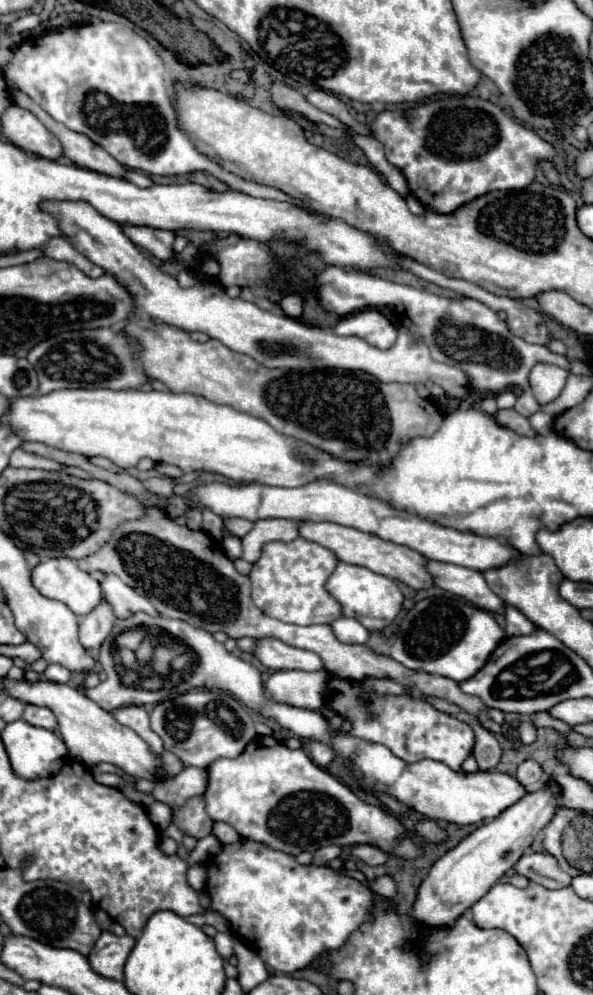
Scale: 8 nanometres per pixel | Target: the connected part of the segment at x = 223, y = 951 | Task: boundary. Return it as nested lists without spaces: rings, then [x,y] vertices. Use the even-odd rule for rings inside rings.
[[[227,931],[227,933],[217,933],[213,939],[215,939],[215,947],[217,947],[219,955],[229,959],[233,955],[233,945],[235,945],[233,935]]]

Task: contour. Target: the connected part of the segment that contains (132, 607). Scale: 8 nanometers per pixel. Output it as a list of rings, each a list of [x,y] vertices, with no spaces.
[[[105,575],[105,579],[101,581],[101,589],[103,589],[105,601],[111,605],[117,617],[129,617],[131,613],[137,613],[137,611],[159,615],[145,597],[137,595],[129,585],[125,585],[115,575]]]

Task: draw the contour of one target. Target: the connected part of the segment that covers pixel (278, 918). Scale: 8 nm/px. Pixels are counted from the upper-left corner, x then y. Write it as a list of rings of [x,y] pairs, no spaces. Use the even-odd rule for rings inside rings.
[[[247,839],[225,845],[223,851],[207,863],[207,871],[211,909],[219,911],[231,923],[231,929],[239,933],[241,939],[245,939],[249,945],[253,941],[259,957],[269,967],[281,973],[293,973],[297,969],[303,969],[327,949],[337,949],[339,945],[343,945],[351,931],[355,931],[367,919],[367,913],[373,905],[373,893],[359,881],[339,875],[329,867],[299,865],[295,857],[279,853],[275,849],[267,849],[267,845],[259,845]]]

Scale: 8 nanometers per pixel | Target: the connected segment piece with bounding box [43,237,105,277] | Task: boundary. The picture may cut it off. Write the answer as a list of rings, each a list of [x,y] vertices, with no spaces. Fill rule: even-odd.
[[[55,237],[55,239],[51,239],[51,241],[43,247],[43,251],[45,251],[45,255],[49,255],[51,259],[67,261],[67,263],[79,267],[87,277],[101,277],[101,275],[105,273],[99,265],[91,263],[83,253],[79,253],[67,239]]]

